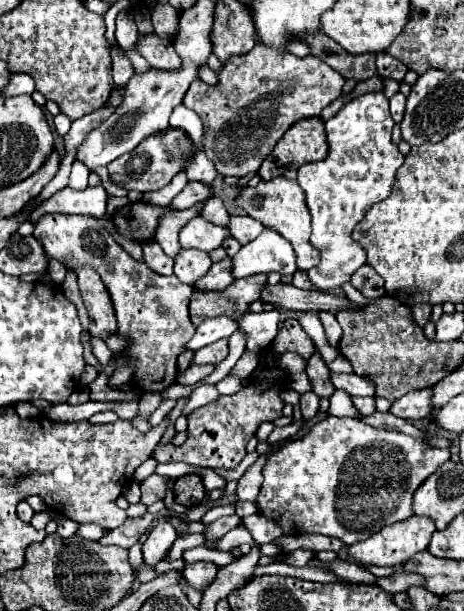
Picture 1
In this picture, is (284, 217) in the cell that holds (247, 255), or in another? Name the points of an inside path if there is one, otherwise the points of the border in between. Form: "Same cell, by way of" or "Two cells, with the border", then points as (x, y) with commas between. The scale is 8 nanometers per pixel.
Two cells, with the border (265, 229), (269, 228), (274, 232), (278, 232), (280, 236), (288, 240), (296, 255), (298, 270)

